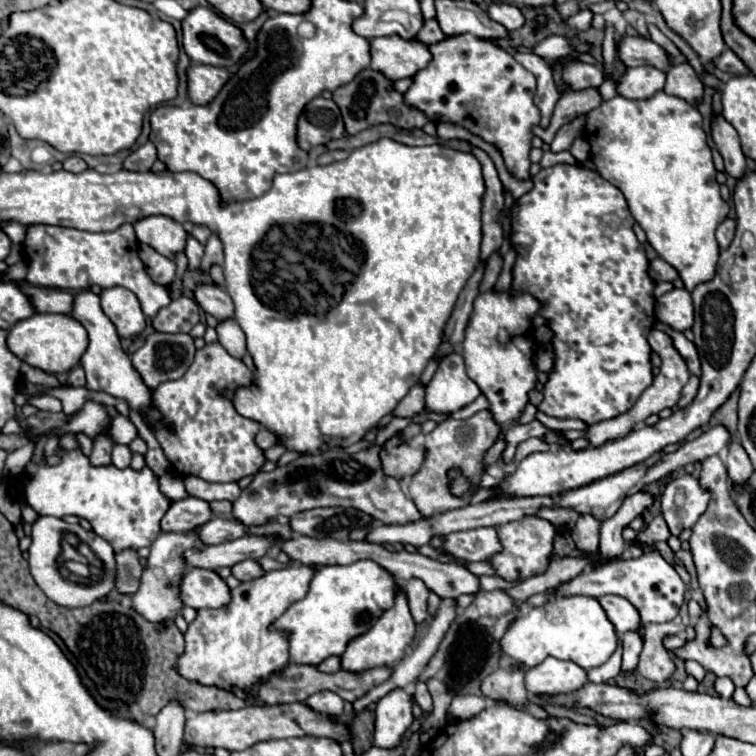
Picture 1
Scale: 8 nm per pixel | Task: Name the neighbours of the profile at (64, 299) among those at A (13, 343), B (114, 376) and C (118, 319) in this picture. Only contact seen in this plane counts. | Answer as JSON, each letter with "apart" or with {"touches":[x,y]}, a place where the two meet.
{"A":{"touches":[53,312]},"B":{"touches":[71,304]},"C":"apart"}

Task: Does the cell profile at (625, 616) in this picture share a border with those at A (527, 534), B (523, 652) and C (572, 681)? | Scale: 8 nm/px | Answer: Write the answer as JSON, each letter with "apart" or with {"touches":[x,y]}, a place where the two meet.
{"A":"apart","B":{"touches":[607,616]},"C":"apart"}

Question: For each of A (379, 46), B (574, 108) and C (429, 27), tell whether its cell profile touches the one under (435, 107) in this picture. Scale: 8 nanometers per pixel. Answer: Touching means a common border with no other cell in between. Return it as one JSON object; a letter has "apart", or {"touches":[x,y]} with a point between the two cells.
{"A":{"touches":[427,62]},"B":{"touches":[533,128]},"C":{"touches":[436,41]}}

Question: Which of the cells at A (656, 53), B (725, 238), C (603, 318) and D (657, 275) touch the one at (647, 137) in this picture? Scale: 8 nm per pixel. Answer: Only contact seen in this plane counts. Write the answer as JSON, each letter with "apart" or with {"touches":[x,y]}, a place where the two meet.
{"A":"apart","B":{"touches":[715,232]},"C":{"touches":[619,191]},"D":{"touches":[669,264]}}

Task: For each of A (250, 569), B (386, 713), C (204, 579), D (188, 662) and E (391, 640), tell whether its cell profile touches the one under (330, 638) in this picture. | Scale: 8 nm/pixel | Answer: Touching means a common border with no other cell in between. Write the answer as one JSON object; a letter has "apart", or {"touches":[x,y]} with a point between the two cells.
{"A":"apart","B":"apart","C":"apart","D":{"touches":[287,609]},"E":{"touches":[373,624]}}

